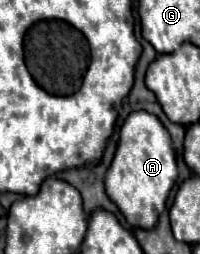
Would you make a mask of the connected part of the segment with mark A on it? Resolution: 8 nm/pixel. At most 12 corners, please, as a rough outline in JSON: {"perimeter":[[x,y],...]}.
{"perimeter":[[129,114],[105,176],[127,224],[151,230],[175,180],[169,132]]}

